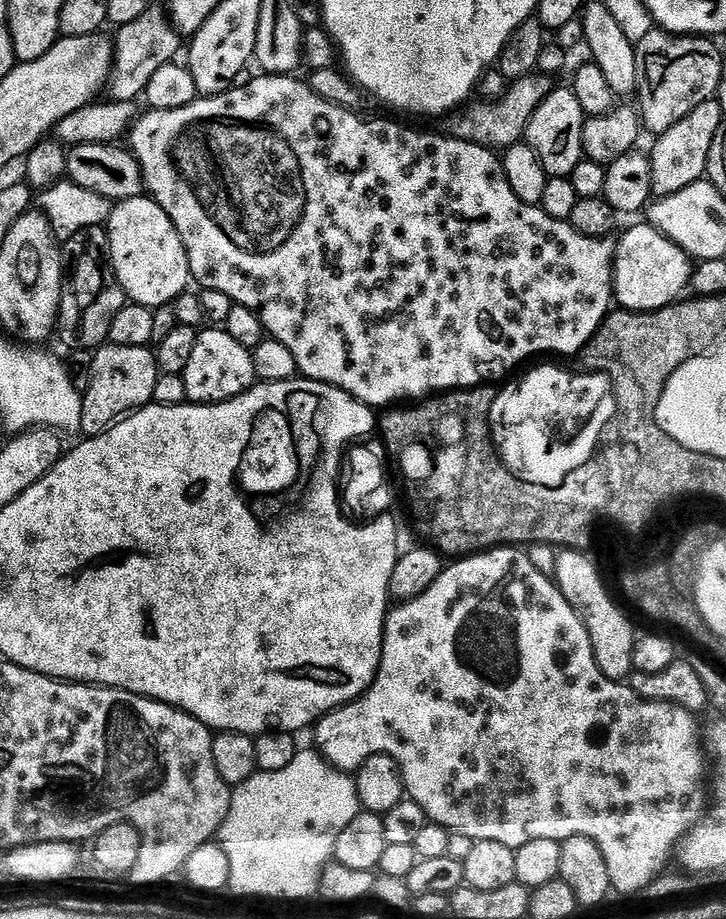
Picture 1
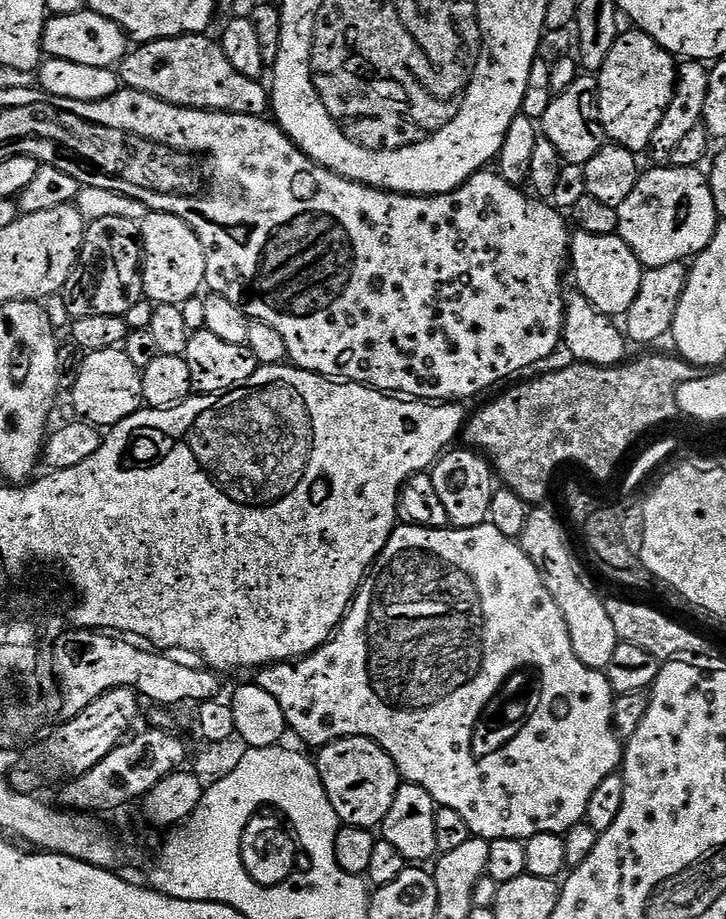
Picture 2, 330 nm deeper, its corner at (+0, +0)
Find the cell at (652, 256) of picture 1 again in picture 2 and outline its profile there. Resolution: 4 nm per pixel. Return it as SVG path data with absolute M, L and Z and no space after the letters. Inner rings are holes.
M579 230L571 233L572 247L570 249L570 268L576 271L575 287L601 312L611 318L627 317L630 306L634 306L634 300L638 298L638 292L642 290L642 280L645 267L630 250L628 245L619 234L615 236L603 236L602 234L590 234Z

